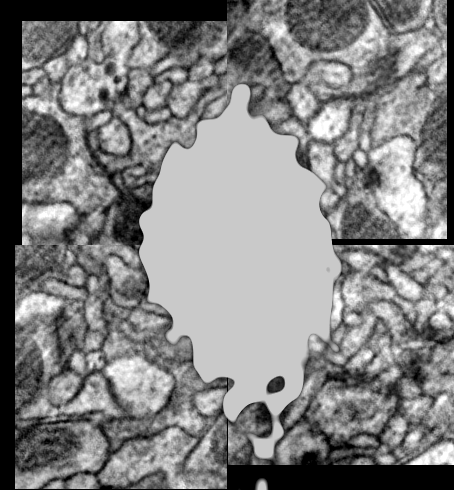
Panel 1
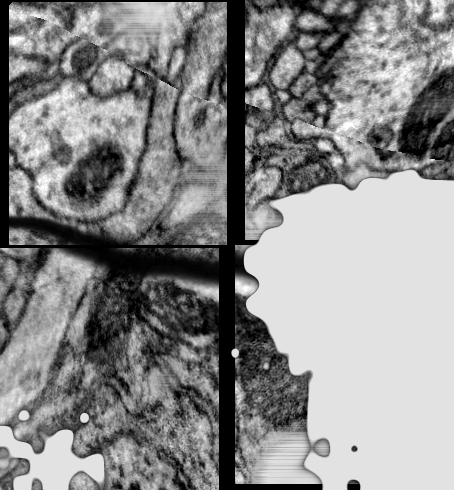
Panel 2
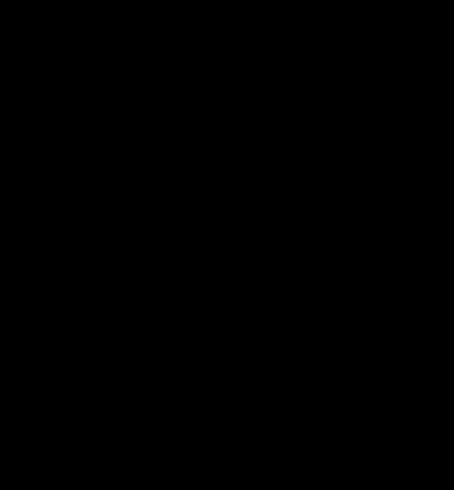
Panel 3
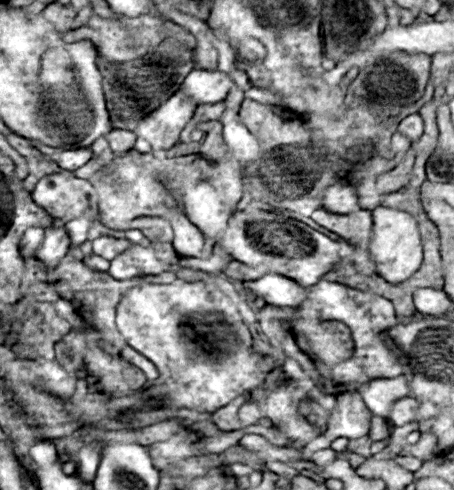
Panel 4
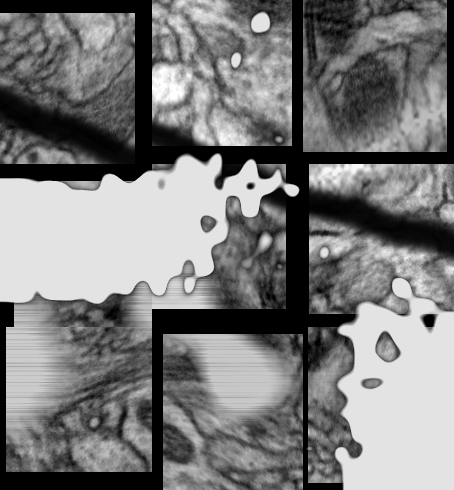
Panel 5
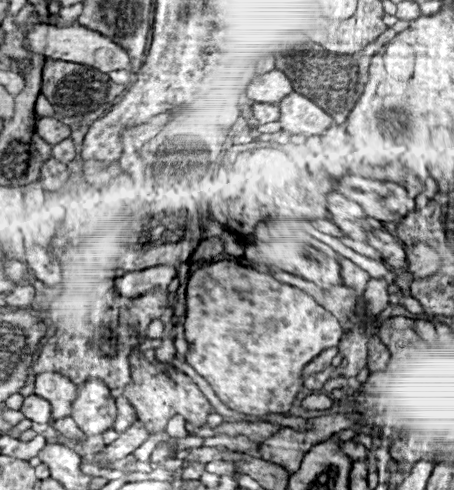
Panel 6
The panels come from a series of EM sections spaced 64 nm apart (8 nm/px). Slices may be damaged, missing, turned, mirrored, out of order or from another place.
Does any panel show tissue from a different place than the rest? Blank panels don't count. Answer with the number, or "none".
2

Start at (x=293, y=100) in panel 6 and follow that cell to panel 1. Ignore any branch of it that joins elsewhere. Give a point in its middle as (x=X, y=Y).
(x=323, y=160)

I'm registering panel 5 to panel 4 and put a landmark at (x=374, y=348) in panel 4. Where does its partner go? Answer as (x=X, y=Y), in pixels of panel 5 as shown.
(x=415, y=280)

